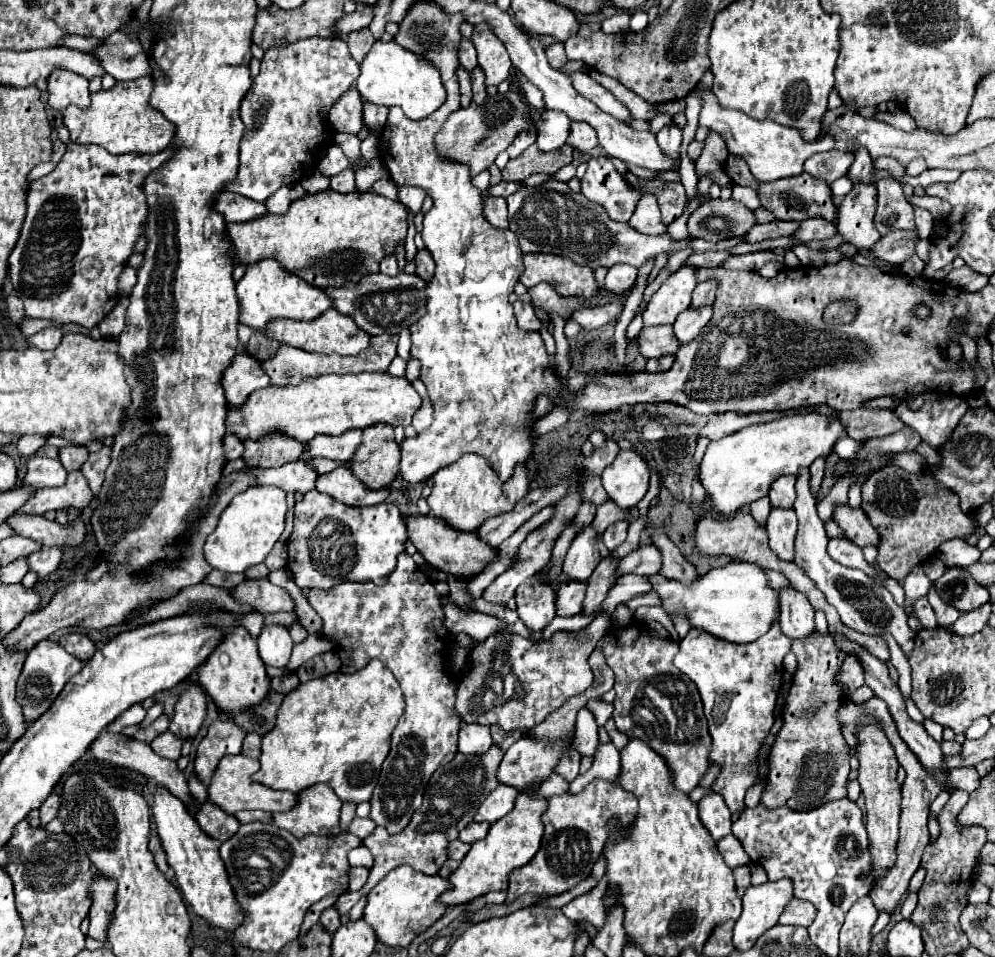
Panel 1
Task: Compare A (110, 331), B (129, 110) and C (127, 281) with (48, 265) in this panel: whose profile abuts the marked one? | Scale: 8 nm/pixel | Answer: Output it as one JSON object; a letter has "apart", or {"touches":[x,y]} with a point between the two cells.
{"A":{"touches":[109,312]},"B":{"touches":[119,154]},"C":{"touches":[118,278]}}

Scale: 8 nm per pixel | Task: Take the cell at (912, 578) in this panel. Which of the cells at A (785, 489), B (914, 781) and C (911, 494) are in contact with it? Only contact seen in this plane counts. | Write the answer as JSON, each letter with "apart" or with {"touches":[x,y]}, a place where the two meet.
{"A":"apart","B":"apart","C":{"touches":[911,570]}}

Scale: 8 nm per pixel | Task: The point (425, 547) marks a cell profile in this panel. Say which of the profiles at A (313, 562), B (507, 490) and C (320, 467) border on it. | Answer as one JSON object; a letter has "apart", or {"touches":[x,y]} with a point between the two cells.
{"A":{"touches":[406,527]},"B":{"touches":[451,527]},"C":"apart"}

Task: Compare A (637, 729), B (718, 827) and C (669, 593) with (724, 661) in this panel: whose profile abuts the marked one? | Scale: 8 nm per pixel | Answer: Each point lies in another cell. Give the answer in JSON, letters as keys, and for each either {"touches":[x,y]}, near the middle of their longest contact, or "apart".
{"A":{"touches":[700,699]},"B":{"touches":[723,800]},"C":{"touches":[731,641]}}

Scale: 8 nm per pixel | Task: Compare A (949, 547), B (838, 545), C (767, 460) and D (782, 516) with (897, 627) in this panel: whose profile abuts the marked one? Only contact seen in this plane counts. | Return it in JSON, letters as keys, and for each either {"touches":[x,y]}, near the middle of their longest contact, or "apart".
{"A":"apart","B":{"touches":[850,566]},"C":{"touches":[800,468]},"D":{"touches":[796,533]}}

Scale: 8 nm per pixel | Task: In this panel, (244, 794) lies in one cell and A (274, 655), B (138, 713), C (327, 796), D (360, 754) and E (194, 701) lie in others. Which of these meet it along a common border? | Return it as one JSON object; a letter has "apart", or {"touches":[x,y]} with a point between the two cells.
{"A":"apart","B":"apart","C":{"touches":[290,808]},"D":{"touches":[267,785]},"E":"apart"}

